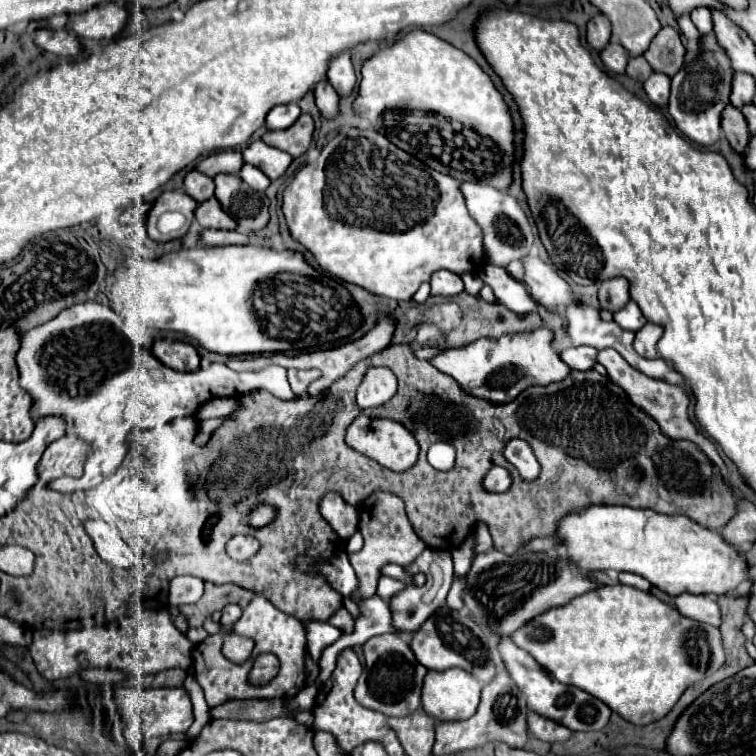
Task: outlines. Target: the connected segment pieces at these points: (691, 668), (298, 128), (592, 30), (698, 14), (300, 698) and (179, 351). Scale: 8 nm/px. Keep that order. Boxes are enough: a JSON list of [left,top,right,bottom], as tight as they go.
[[511,585,725,725],[261,113,313,157],[587,13,611,51],[691,7,713,35],[291,687,315,709],[151,341,199,371]]

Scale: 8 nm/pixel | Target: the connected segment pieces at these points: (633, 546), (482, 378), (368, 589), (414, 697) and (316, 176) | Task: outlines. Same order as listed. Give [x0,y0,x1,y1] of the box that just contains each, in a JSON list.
[[557,505,749,597],[431,327,573,403],[349,491,425,597],[355,633,427,717],[281,129,485,301]]

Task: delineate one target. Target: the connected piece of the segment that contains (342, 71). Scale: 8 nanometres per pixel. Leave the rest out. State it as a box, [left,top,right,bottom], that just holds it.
[327,51,355,95]

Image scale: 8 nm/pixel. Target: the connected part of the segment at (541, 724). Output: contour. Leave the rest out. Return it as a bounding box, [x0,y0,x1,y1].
[527,713,571,743]

